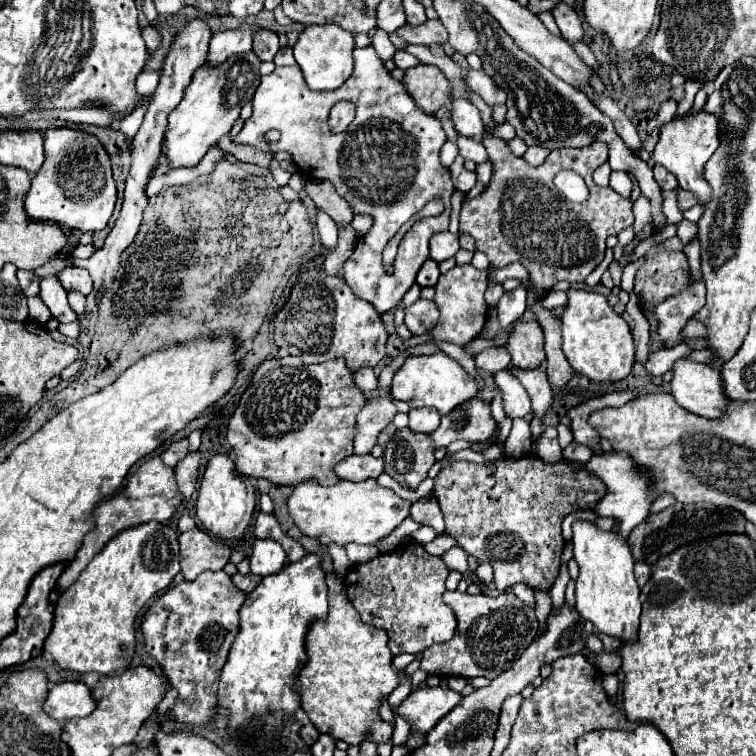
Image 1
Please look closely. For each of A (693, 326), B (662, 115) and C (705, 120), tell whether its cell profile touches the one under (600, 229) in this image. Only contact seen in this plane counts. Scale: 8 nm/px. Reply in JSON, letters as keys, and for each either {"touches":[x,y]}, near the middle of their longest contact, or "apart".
{"A":"apart","B":"apart","C":"apart"}

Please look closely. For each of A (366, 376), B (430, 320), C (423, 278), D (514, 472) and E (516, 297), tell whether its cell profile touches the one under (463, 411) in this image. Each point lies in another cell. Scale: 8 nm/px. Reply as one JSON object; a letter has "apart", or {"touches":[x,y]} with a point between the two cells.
{"A":"apart","B":"apart","C":"apart","D":"apart","E":"apart"}

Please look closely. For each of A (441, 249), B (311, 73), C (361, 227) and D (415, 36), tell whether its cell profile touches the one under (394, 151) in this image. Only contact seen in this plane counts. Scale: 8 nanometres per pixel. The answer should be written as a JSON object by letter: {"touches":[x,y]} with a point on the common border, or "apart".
{"A":{"touches":[431,237]},"B":{"touches":[331,89]},"C":{"touches":[371,223]},"D":"apart"}

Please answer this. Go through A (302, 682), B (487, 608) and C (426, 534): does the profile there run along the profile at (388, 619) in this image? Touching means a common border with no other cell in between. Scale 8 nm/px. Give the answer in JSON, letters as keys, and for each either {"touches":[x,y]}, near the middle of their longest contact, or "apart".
{"A":{"touches":[367,622]},"B":{"touches":[455,627]},"C":{"touches":[416,541]}}

